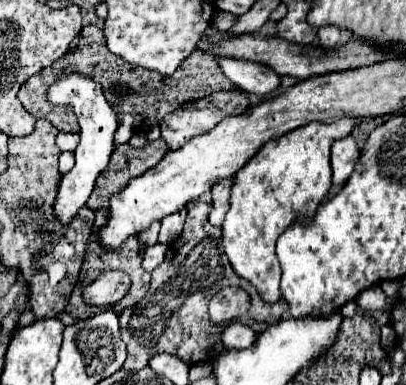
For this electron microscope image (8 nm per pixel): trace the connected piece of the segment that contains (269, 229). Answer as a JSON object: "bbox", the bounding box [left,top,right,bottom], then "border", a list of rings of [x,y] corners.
{"bbox":[222,118,360,302],"border":[[[340,118],[332,124],[312,122],[298,130],[286,132],[278,138],[268,140],[258,154],[254,154],[244,168],[240,168],[234,176],[232,194],[230,194],[230,210],[226,212],[226,220],[222,224],[224,234],[224,250],[226,256],[236,270],[238,276],[250,280],[260,296],[266,302],[276,302],[280,294],[280,264],[274,254],[276,238],[290,226],[290,222],[296,216],[312,216],[318,208],[318,204],[324,200],[332,186],[332,170],[330,170],[330,146],[334,140],[340,140],[348,136],[356,126],[360,124],[360,118]]]}

